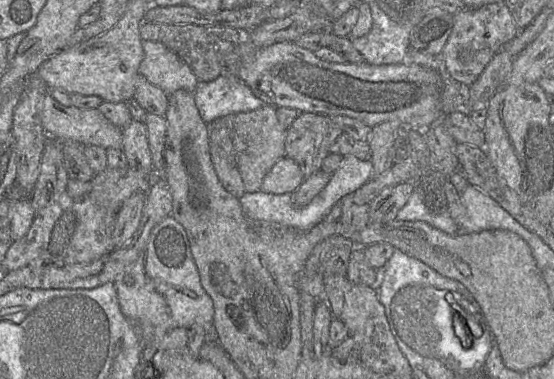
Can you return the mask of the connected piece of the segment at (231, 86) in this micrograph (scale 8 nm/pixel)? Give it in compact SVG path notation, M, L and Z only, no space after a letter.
M222 74L209 82L198 81L193 95L196 108L206 124L211 124L225 115L256 110L266 104L238 77L228 74Z

